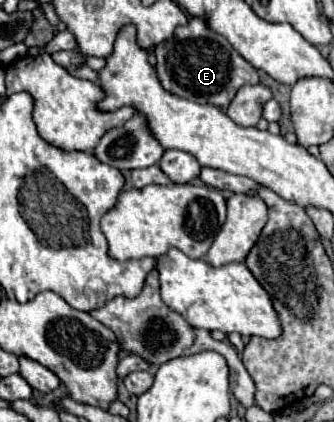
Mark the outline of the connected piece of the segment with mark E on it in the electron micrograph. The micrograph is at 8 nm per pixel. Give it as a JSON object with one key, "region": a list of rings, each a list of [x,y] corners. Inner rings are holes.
{"region":[[[191,17],[189,25],[177,27],[175,37],[175,43],[167,47],[165,55],[163,45],[157,47],[155,69],[163,89],[167,89],[169,93],[201,105],[215,105],[219,109],[227,109],[235,93],[245,83],[259,83],[257,69],[251,63],[247,63],[223,35],[211,31],[203,17]],[[165,67],[175,67],[175,71],[167,71]]]}

